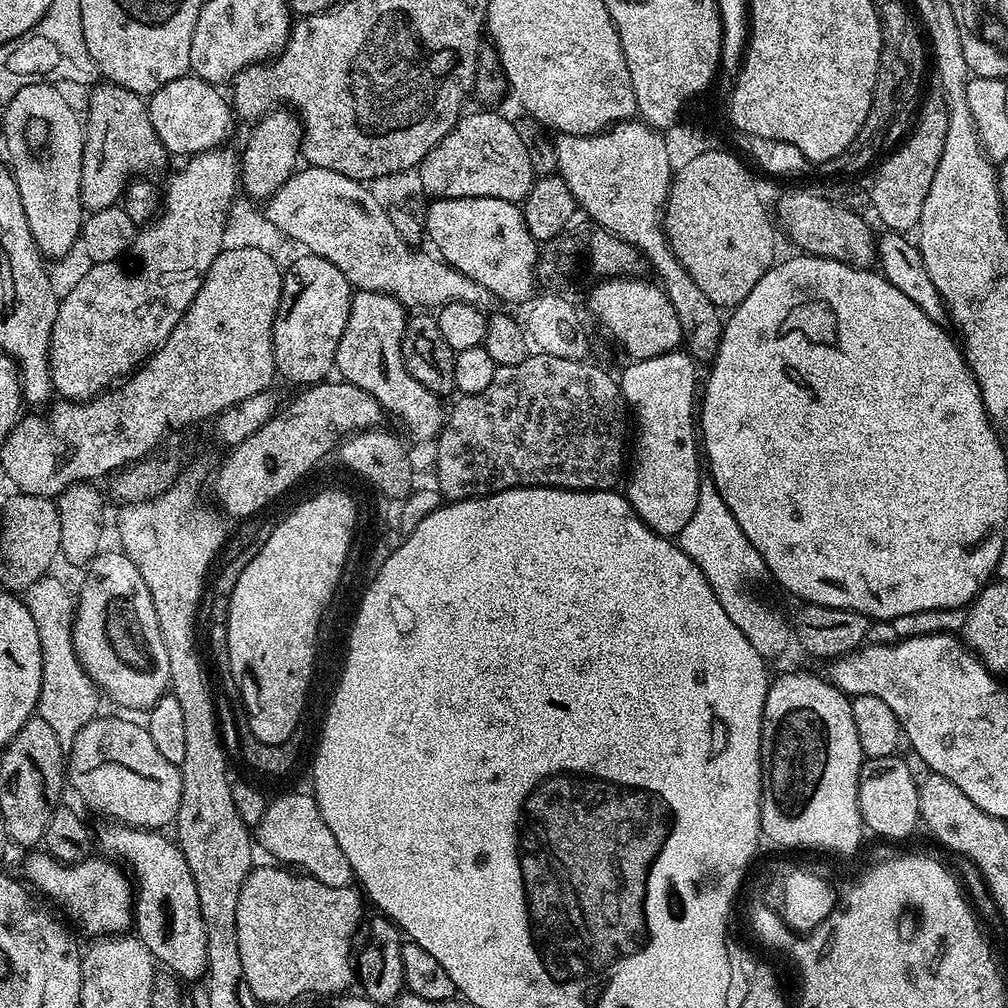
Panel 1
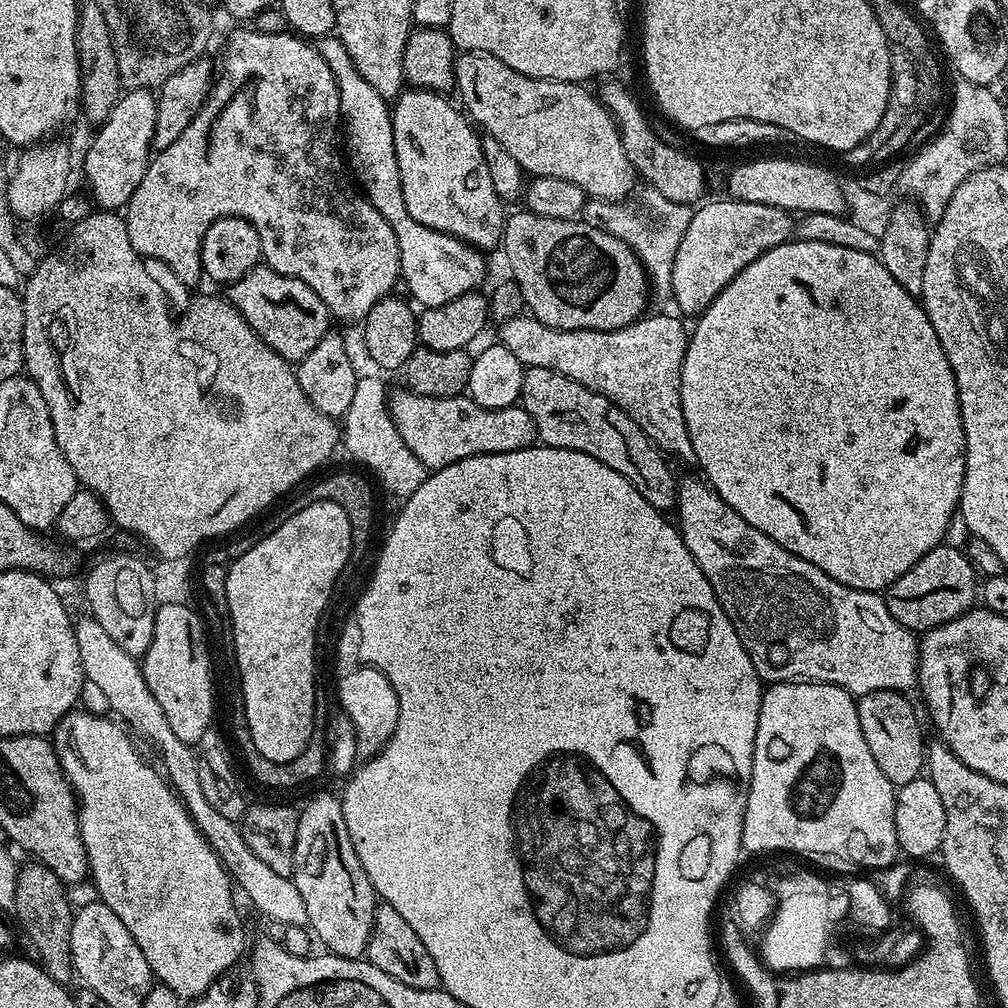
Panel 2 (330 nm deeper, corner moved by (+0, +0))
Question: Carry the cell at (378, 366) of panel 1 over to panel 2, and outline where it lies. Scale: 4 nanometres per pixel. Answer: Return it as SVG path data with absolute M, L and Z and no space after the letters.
M411 390L404 392L393 391L388 398L388 413L392 415L394 426L398 426L398 434L402 434L402 442L410 446L414 458L422 462L425 469L435 470L445 468L454 462L462 462L462 458L474 458L486 454L502 454L523 448L531 448L537 443L538 437L534 418L526 414L526 410L519 406L511 408L487 408L478 406L467 394L459 396L423 396Z

